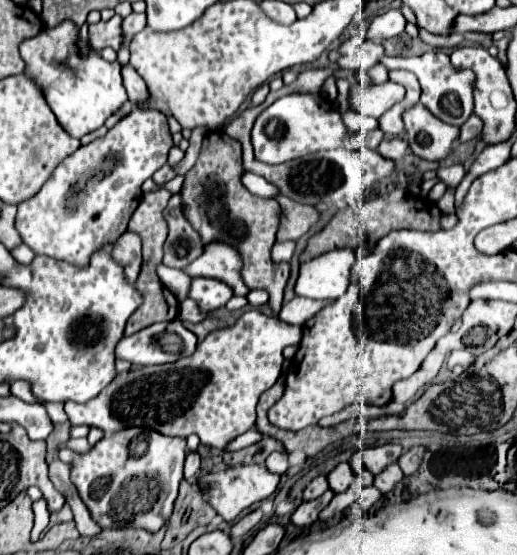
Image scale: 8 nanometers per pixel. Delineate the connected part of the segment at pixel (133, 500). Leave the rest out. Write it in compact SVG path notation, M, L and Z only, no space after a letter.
M127 428L105 436L85 456L73 450L61 450L59 460L73 466L71 480L93 520L103 528L135 526L157 532L171 516L177 488L183 480L185 440L169 438L153 430L141 432L139 428Z

